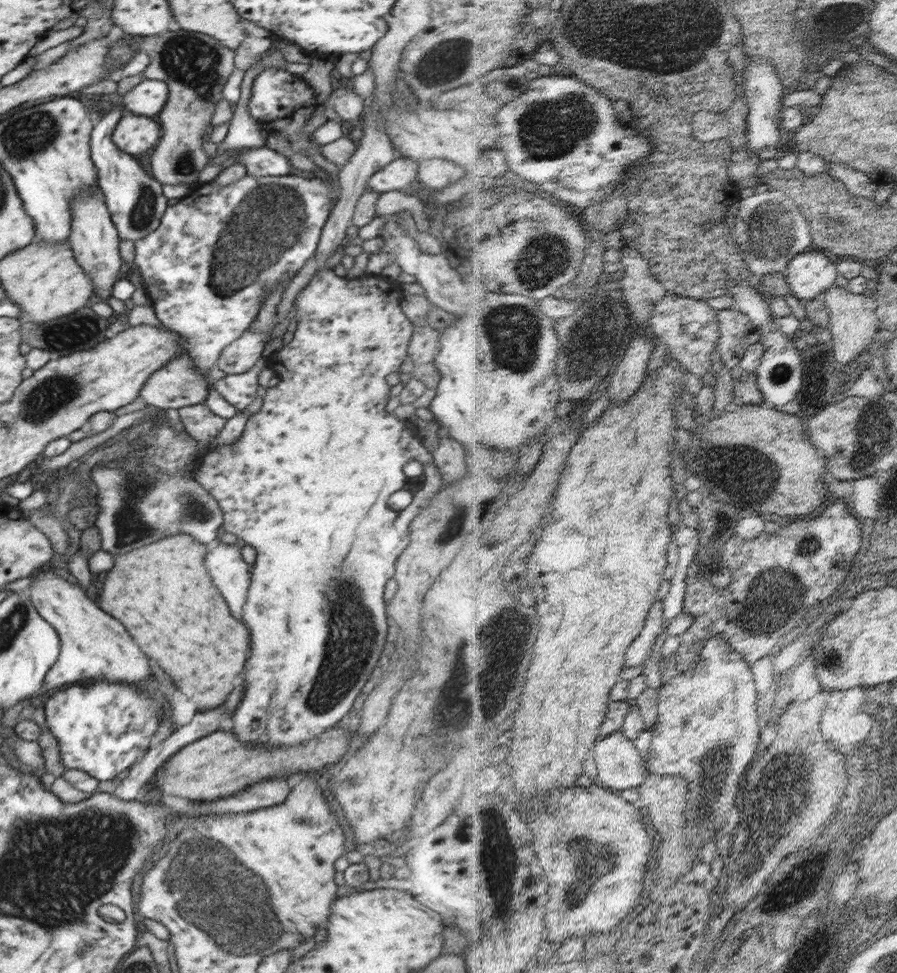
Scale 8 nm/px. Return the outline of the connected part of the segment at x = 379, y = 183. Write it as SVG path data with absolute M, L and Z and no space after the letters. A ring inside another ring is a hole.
M397 158L375 172L368 180L367 188L374 192L388 192L411 186L418 180L418 163L415 159Z

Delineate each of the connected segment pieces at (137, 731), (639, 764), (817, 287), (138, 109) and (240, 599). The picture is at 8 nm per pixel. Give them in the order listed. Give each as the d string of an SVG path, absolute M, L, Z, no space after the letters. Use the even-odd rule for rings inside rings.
M156 672L144 690L130 683L96 681L95 684L89 686L70 685L66 690L62 688L54 693L46 700L43 708L47 728L58 741L61 763L65 766L65 770L83 770L99 781L112 780L116 774L129 770L138 760L142 760L142 756L146 756L146 751L151 746L157 745L166 737L168 726L175 728L174 724L162 724L161 726L158 716L162 706L172 700L174 692L176 692L174 682L162 672L160 674Z
M623 730L616 731L604 740L600 739L593 756L599 770L597 782L614 791L638 788L651 774L636 742L626 736Z
M824 250L803 252L798 255L792 263L789 264L789 272L787 278L793 287L792 292L803 301L814 300L819 294L826 294L830 287L834 287L838 276L842 274L839 272L839 264L832 262L824 253Z
M145 78L123 95L123 104L130 113L152 118L164 108L168 95L165 82Z
M219 540L208 544L209 552L206 564L218 566L216 574L210 574L214 584L218 586L220 594L224 596L230 612L242 620L242 608L246 602L247 592L251 583L251 566L243 559L241 548L235 544L221 543ZM222 566L222 568L220 568Z

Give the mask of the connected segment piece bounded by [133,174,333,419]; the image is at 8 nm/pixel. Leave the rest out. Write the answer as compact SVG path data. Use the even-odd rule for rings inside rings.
M247 174L244 178L234 181L232 184L226 184L223 186L215 186L213 182L206 184L200 184L198 187L191 190L188 196L183 197L178 203L169 206L162 215L158 228L135 241L135 259L133 264L138 266L142 278L144 280L144 288L147 296L153 303L153 309L155 310L157 320L166 329L174 331L180 335L182 339L182 347L186 349L186 354L190 356L190 359L194 362L196 371L206 377L210 386L209 395L206 398L206 406L211 409L214 414L221 416L222 418L229 419L237 413L237 408L229 404L213 389L213 382L216 380L211 379L206 373L211 368L216 367L218 359L220 359L221 353L224 348L230 347L230 344L238 341L238 338L242 337L242 334L248 329L256 320L261 302L265 299L268 293L271 293L282 281L288 281L293 278L298 270L304 266L306 260L315 256L315 251L321 237L322 227L324 226L329 214L330 205L332 200L332 189L330 188L331 179L323 181L323 176L317 174L313 179L301 177L299 175L286 175L286 176L252 176Z

